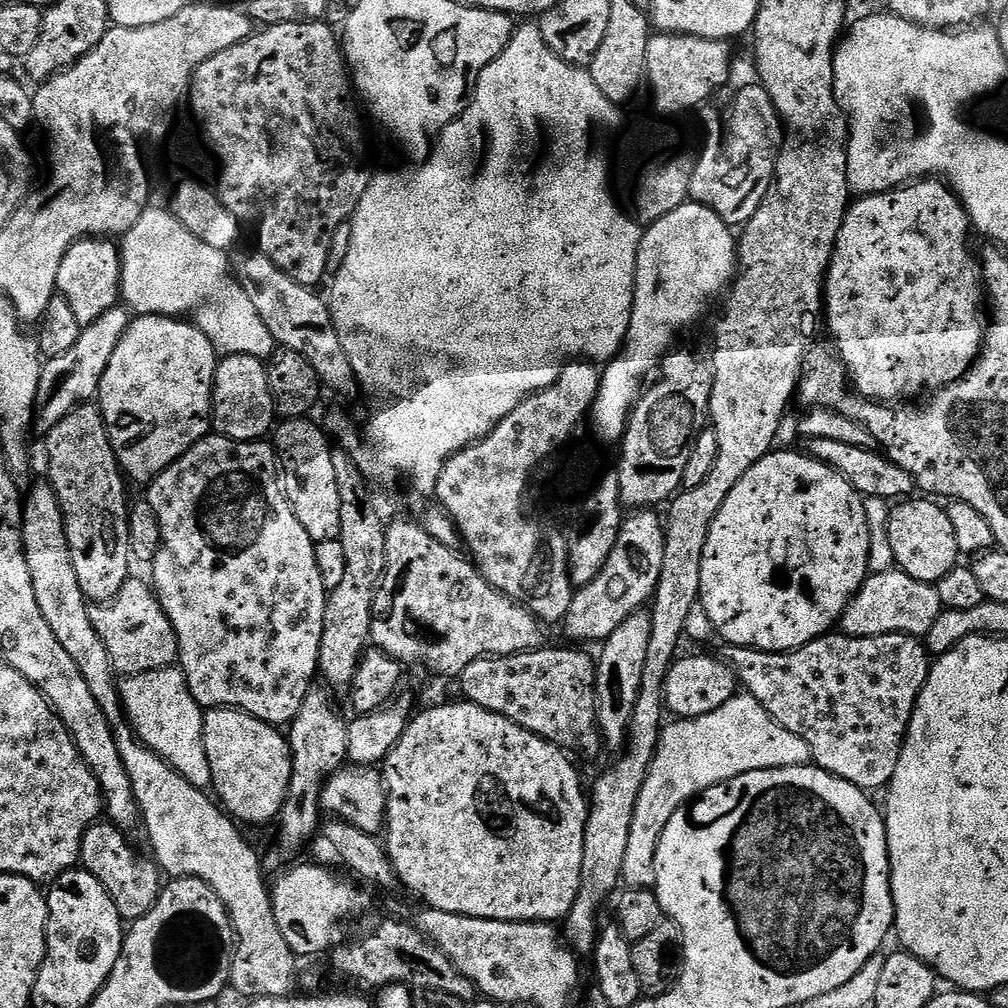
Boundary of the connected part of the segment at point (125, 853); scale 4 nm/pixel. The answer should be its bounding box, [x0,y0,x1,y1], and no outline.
[80,822,162,922]

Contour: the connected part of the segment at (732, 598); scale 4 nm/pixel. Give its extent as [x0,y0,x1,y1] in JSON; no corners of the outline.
[698,450,870,652]

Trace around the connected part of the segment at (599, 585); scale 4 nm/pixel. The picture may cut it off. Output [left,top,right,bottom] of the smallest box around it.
[562,510,664,646]

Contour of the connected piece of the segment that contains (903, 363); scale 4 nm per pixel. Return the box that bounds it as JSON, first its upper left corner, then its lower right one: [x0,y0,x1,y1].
[822,178,985,402]

